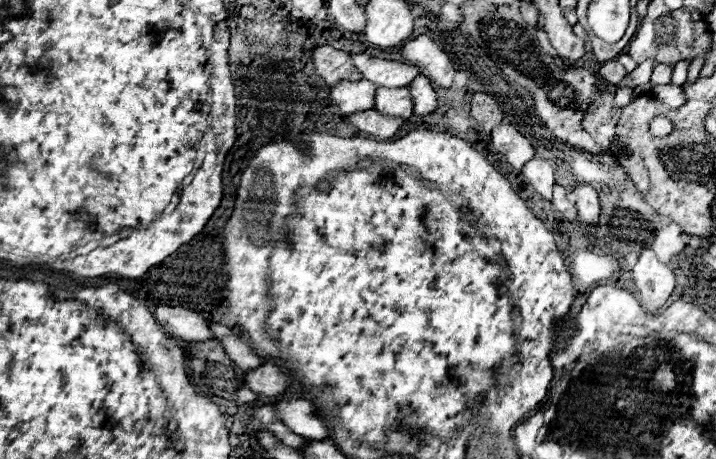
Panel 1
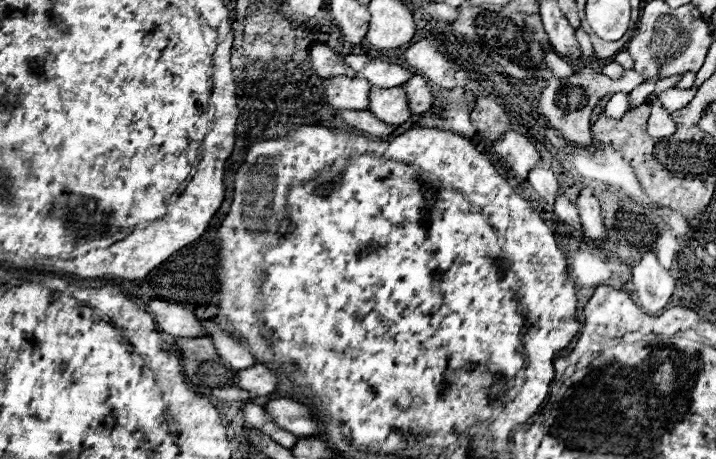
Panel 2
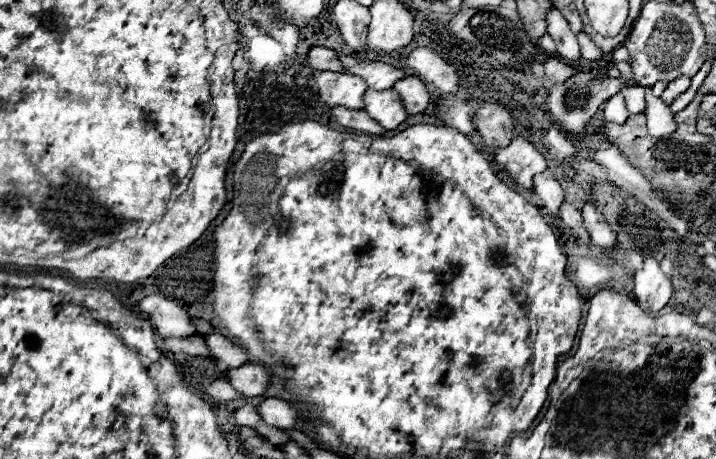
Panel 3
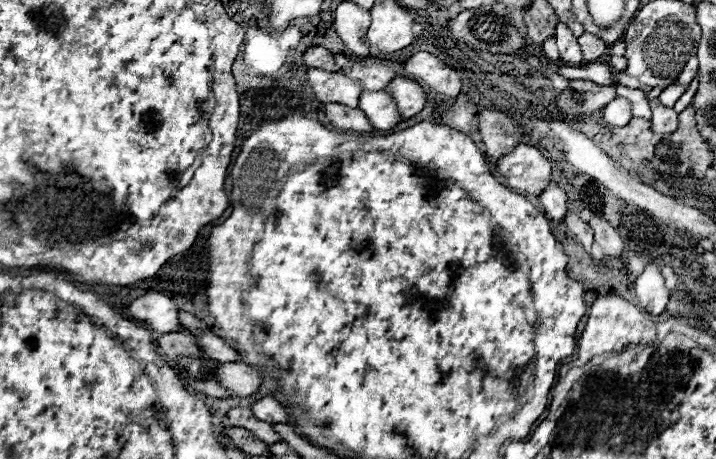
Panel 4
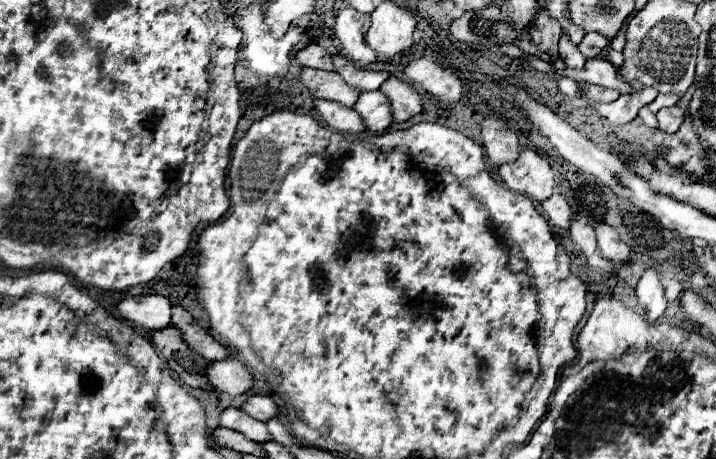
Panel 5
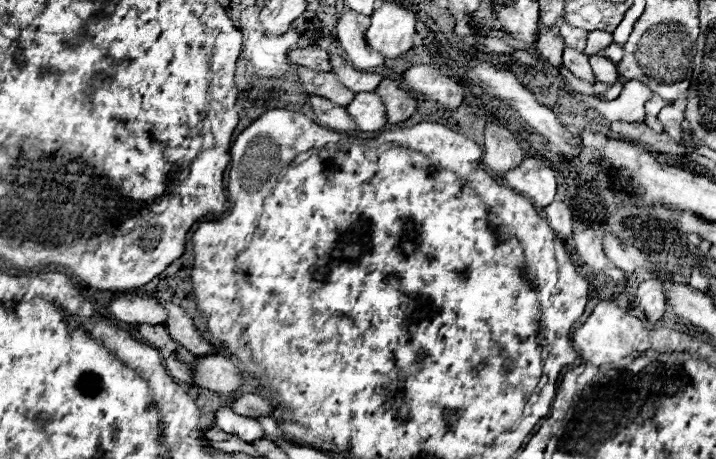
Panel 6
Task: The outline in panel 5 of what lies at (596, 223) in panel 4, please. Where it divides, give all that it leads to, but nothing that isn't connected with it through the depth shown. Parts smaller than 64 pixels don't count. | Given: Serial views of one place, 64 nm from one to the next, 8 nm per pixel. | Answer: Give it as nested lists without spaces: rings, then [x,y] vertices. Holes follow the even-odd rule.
[[[598,224],[596,234],[598,234],[598,248],[604,258],[612,262],[620,262],[620,264],[632,262],[632,248],[620,242],[614,228],[610,228],[608,224]]]

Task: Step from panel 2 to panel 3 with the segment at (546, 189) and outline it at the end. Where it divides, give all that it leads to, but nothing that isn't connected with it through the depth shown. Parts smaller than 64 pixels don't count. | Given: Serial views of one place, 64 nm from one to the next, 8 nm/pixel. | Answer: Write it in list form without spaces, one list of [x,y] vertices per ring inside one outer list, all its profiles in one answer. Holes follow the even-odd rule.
[[[542,172],[542,174],[538,174],[536,178],[534,178],[534,182],[536,182],[536,194],[544,200],[544,206],[548,208],[548,212],[550,212],[550,216],[558,216],[558,212],[560,212],[560,206],[562,206],[562,202],[564,202],[564,190],[560,188],[560,184],[550,176],[550,172]]]

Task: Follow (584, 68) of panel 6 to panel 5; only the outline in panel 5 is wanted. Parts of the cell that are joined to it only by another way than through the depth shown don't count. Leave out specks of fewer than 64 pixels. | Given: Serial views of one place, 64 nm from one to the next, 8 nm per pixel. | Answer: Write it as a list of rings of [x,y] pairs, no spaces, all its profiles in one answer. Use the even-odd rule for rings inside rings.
[[[562,34],[562,38],[560,38],[560,58],[566,62],[566,66],[568,68],[574,68],[574,70],[582,70],[584,66],[586,66],[586,56],[584,54],[580,54],[580,50],[578,50],[578,46],[574,46],[570,40],[568,40],[568,36],[566,34]]]

